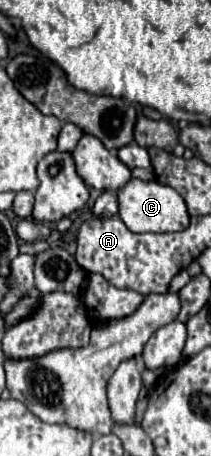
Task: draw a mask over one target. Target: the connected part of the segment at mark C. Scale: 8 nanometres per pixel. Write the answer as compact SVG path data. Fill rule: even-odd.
M131 179L125 187L119 189L119 217L133 233L169 233L183 231L189 227L189 213L183 197L157 181L141 181Z

